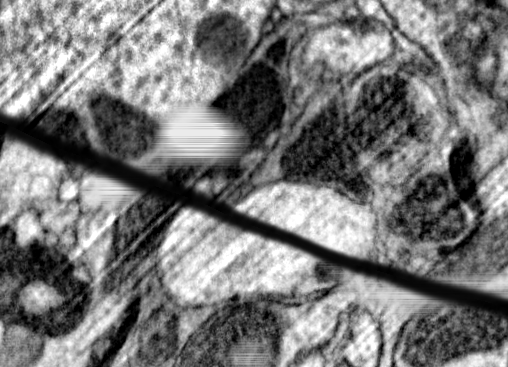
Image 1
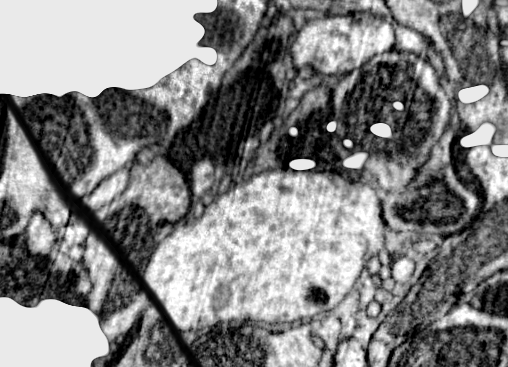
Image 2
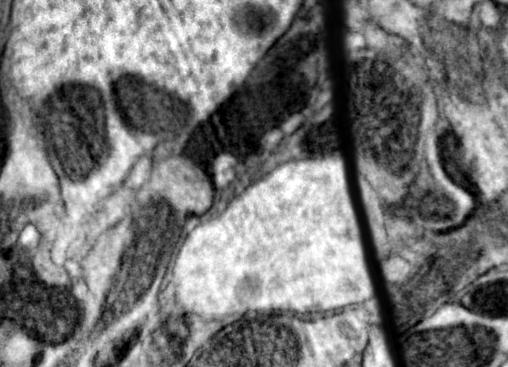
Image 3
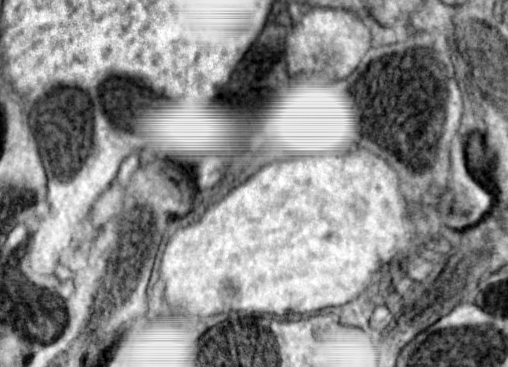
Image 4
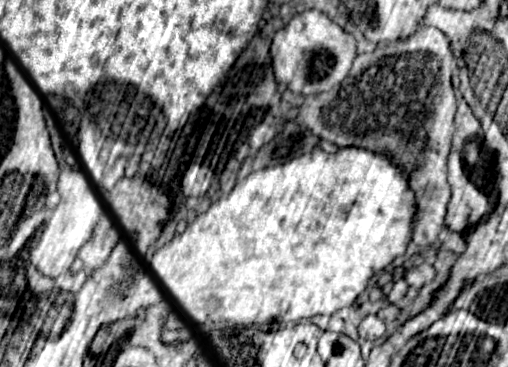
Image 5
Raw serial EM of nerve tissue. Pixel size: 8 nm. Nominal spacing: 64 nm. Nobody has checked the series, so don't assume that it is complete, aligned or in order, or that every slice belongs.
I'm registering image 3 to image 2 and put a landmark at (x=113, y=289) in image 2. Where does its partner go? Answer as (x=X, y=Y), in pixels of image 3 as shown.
(x=114, y=295)

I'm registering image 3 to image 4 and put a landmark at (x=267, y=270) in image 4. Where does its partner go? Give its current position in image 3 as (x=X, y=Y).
(x=287, y=267)

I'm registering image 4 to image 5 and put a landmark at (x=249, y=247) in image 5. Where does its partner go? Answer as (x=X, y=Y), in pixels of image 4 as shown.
(x=261, y=239)

